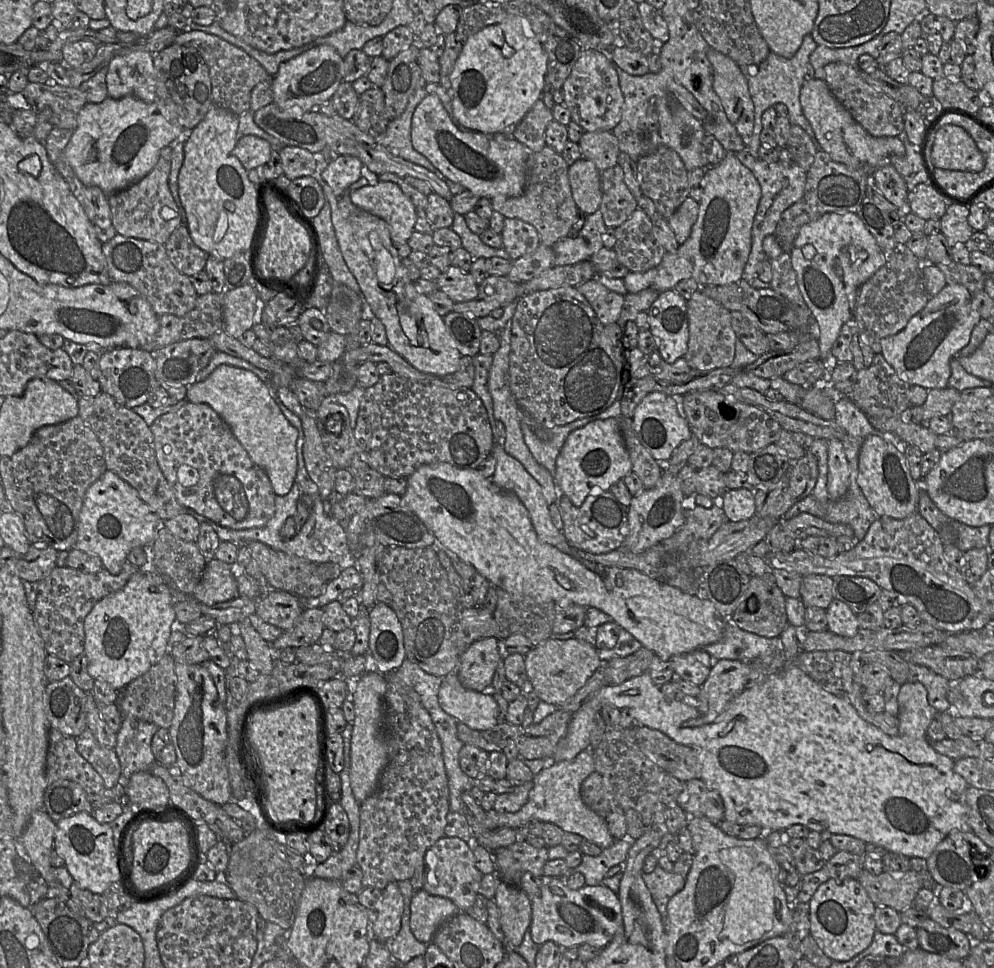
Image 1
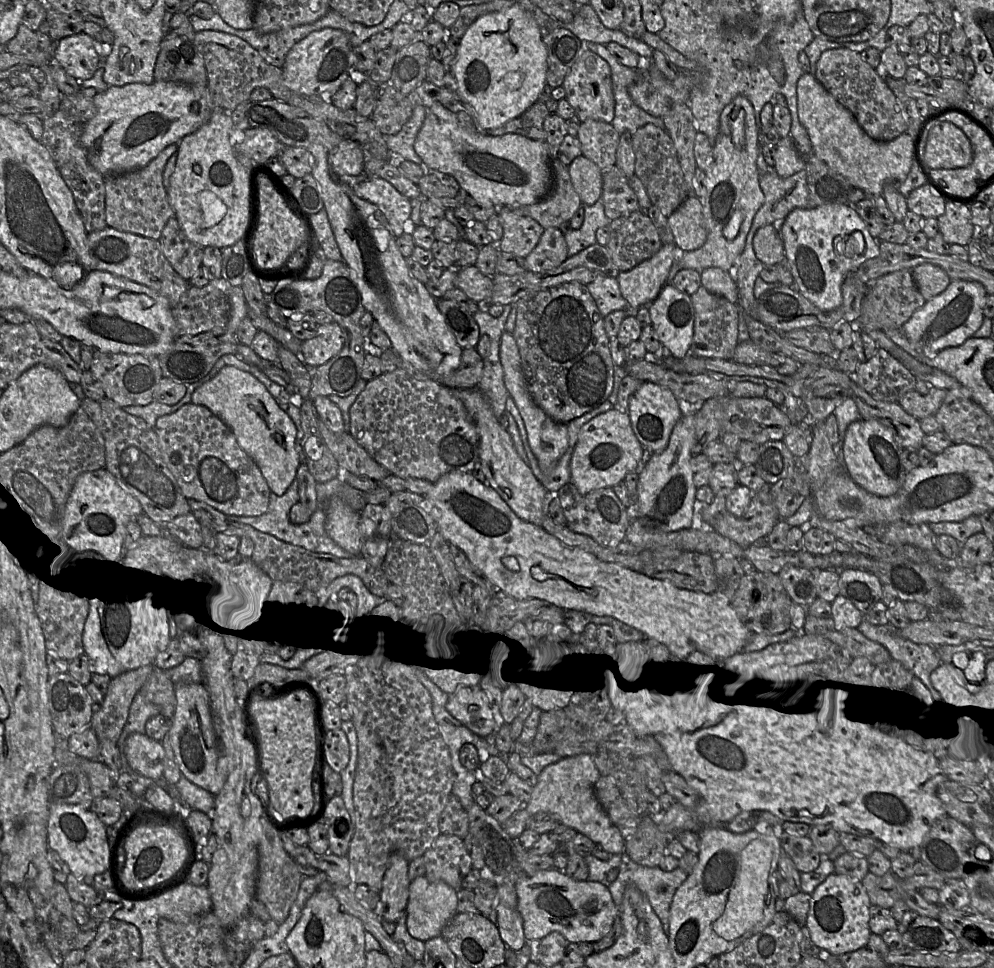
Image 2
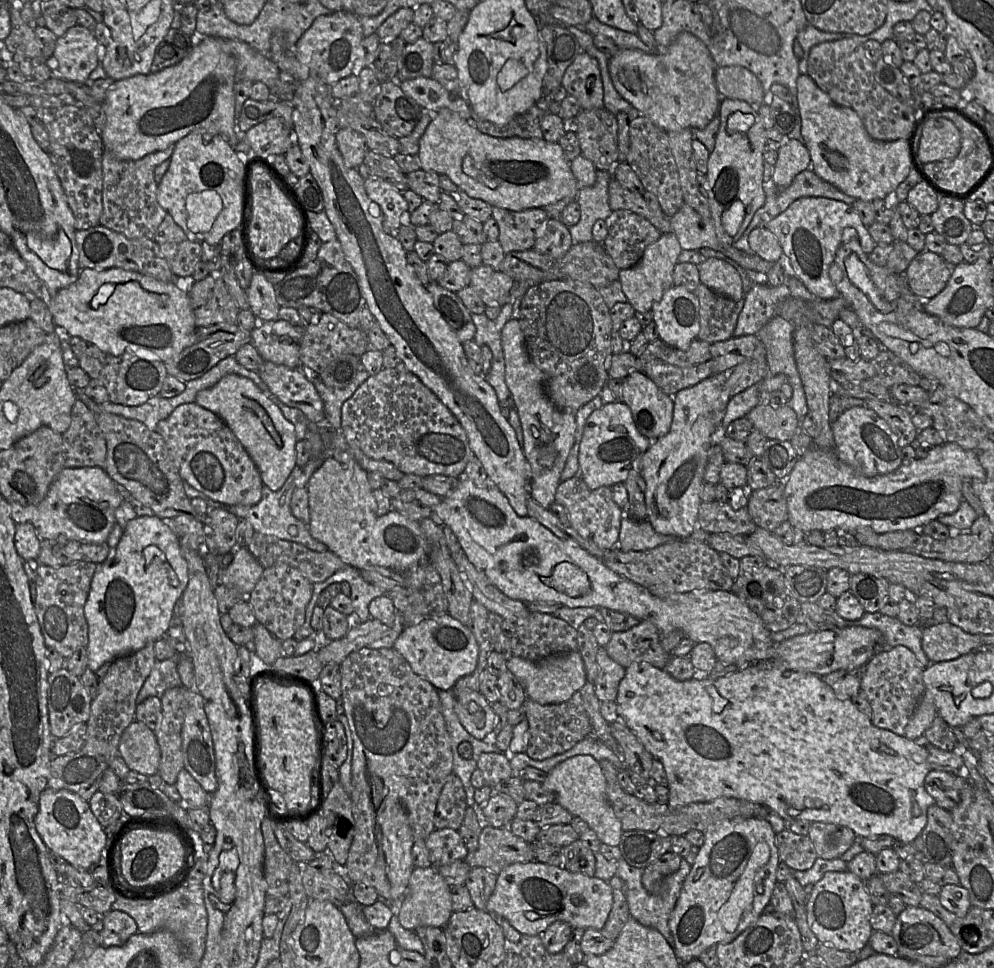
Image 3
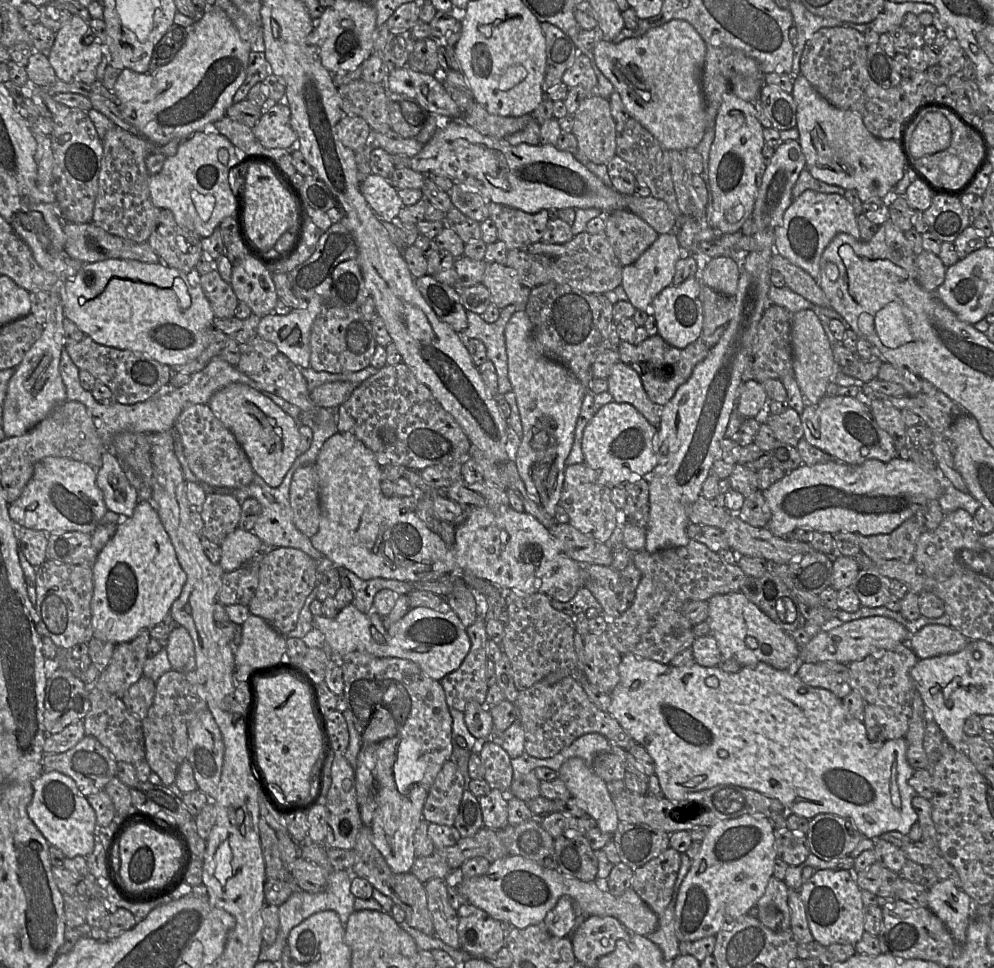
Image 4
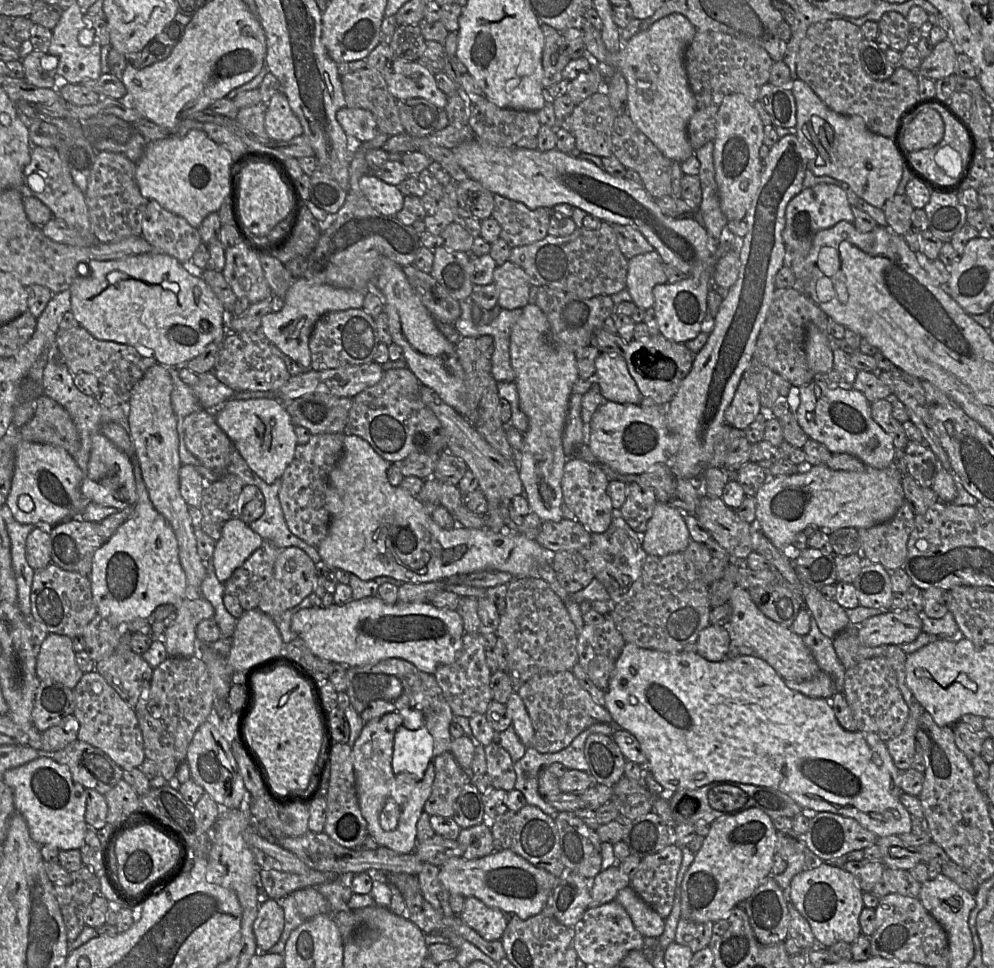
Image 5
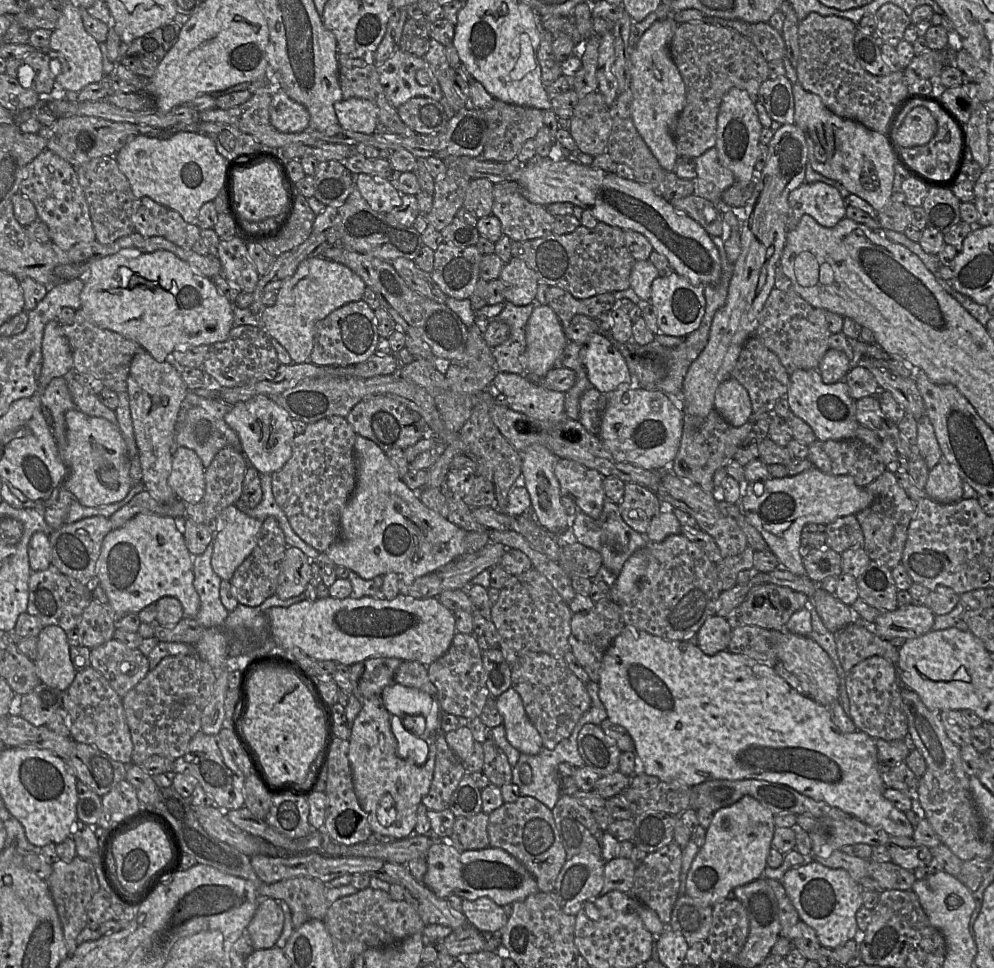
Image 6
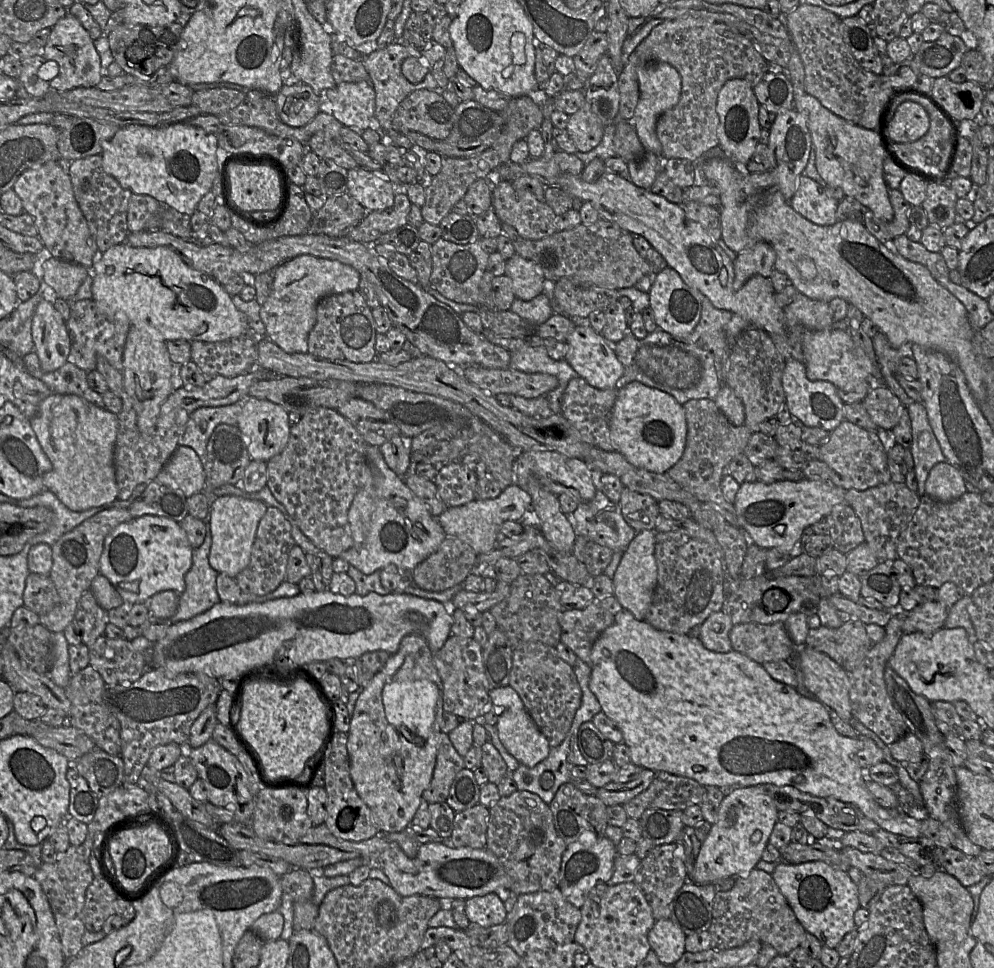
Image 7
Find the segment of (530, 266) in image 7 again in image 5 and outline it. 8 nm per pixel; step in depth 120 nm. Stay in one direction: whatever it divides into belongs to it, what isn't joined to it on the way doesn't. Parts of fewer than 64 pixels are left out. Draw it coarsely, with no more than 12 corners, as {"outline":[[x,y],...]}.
{"outline":[[510,260],[497,266],[498,305],[523,309],[530,282]]}

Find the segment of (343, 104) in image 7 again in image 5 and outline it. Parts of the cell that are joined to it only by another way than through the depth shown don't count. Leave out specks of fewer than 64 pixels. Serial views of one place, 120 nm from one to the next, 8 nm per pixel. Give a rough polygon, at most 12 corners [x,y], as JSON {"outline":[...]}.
{"outline":[[343,107],[336,120],[351,142],[368,142],[377,123],[368,110]]}

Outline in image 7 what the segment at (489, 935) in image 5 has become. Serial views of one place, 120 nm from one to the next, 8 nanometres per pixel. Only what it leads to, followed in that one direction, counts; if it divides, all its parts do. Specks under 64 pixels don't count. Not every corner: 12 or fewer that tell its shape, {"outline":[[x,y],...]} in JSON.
{"outline":[[497,893],[468,898],[471,924],[490,927],[507,922]]}

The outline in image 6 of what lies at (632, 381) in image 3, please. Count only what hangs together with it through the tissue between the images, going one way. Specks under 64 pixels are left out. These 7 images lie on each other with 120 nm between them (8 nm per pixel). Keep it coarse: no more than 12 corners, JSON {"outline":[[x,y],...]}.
{"outline":[[596,333],[584,346],[588,380],[603,394],[633,381],[618,345]]}

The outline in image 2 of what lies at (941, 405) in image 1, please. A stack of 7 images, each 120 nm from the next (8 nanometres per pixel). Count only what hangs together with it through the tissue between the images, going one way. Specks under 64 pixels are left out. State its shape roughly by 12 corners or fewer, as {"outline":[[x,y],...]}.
{"outline":[[931,387],[925,395],[915,389],[898,404],[920,420],[934,416],[947,394]]}

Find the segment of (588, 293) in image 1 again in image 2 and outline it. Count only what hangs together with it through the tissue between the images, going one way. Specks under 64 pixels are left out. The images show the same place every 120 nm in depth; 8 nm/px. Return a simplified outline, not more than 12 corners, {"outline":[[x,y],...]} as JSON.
{"outline":[[617,278],[586,286],[604,317],[628,308]]}

